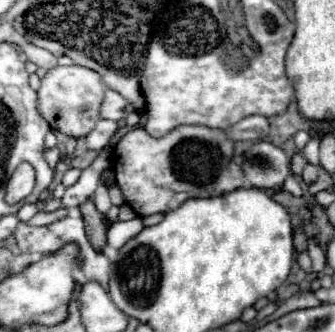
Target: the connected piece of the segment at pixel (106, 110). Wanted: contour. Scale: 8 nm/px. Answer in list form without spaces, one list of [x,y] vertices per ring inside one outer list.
[[[108,90],[104,96],[104,102],[100,106],[100,118],[108,118],[108,120],[122,120],[124,118],[124,110],[126,110],[128,102],[114,90]]]

